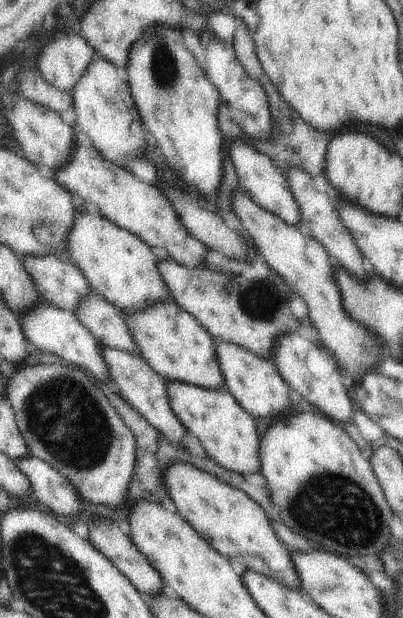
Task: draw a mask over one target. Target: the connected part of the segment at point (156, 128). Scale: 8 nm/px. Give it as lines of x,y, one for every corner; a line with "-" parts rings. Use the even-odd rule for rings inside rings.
156,25
141,36
129,54
128,73
130,92
136,105
139,117
146,124
146,133
156,142
162,152
168,168
180,177
188,187
194,187
197,196
206,204
214,207
220,192
224,173
229,173
228,155
224,156
222,146
225,138
219,127
219,104
221,102
217,88
207,79
199,63
186,48
183,35
177,30
162,28

